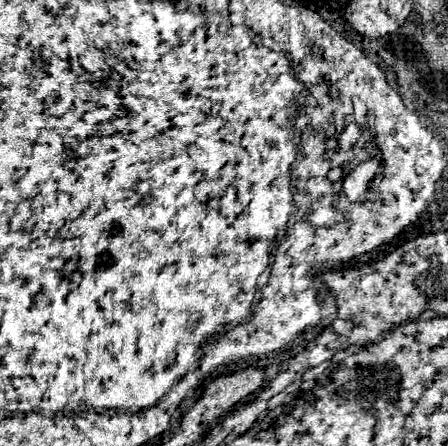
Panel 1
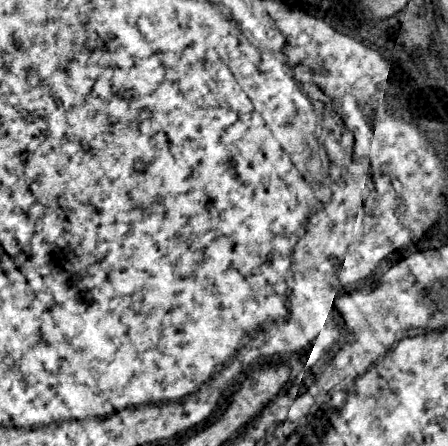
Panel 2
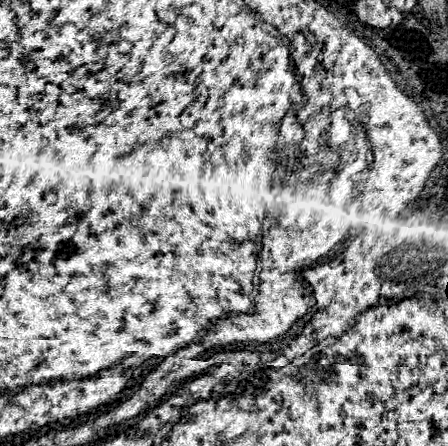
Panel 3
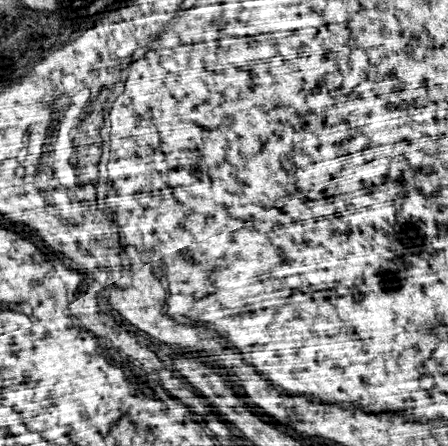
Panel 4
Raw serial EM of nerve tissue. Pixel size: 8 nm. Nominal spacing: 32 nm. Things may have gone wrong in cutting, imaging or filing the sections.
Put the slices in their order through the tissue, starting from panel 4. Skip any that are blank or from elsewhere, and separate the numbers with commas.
4, 2, 3, 1

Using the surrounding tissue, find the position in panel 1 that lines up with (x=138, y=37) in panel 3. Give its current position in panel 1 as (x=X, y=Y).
(x=143, y=57)

